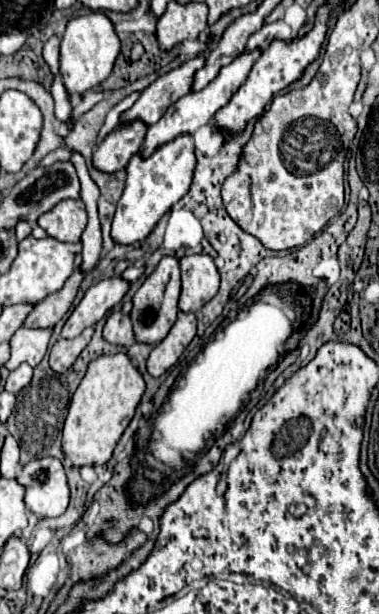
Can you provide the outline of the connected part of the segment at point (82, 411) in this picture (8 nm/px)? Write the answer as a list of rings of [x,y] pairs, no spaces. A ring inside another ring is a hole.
[[[125,353],[103,355],[89,363],[85,377],[81,379],[77,391],[71,397],[63,427],[63,453],[75,465],[105,465],[117,441],[121,439],[125,427],[135,415],[139,399],[145,391],[145,381],[141,373],[131,365]]]

